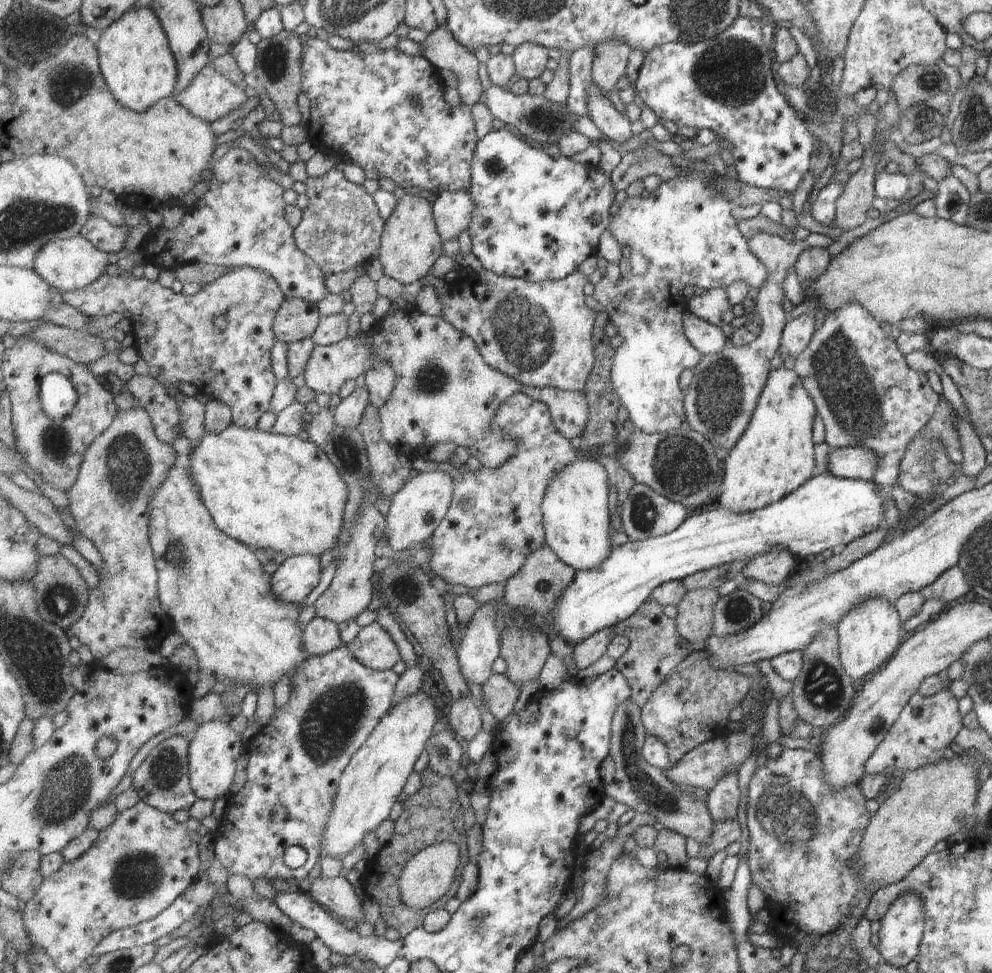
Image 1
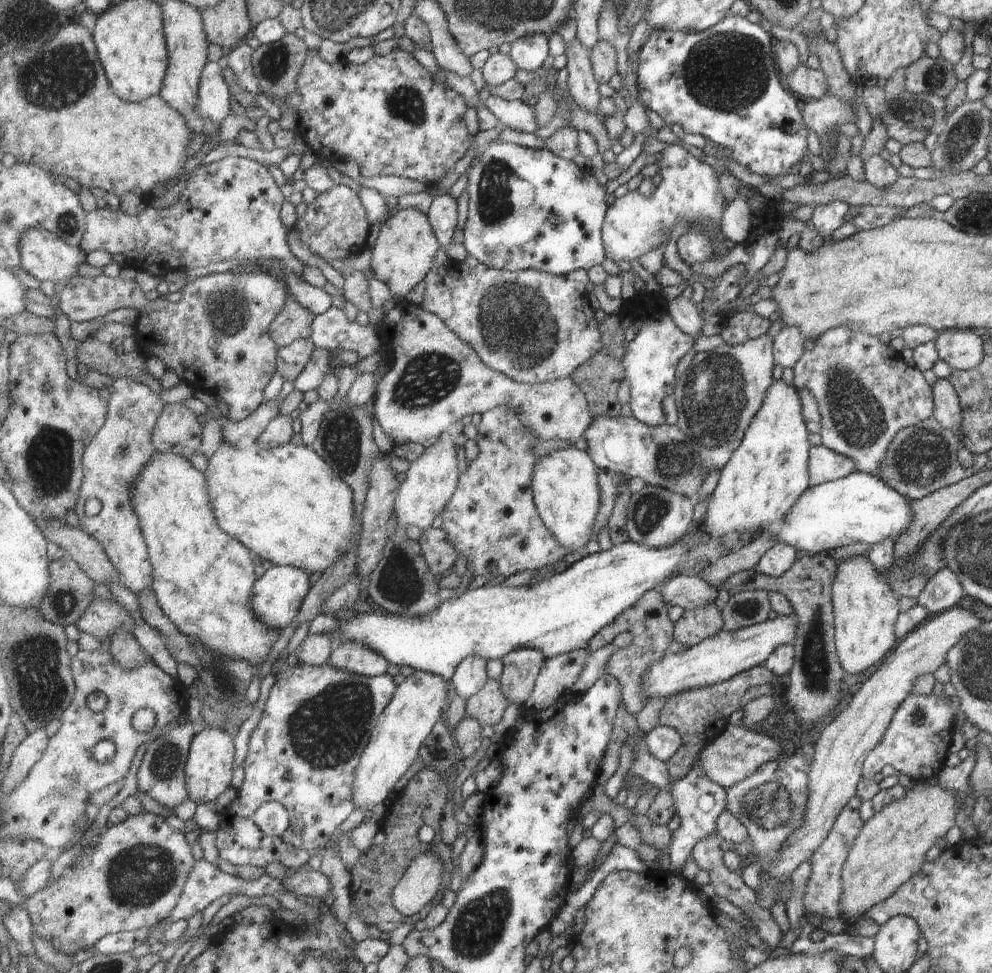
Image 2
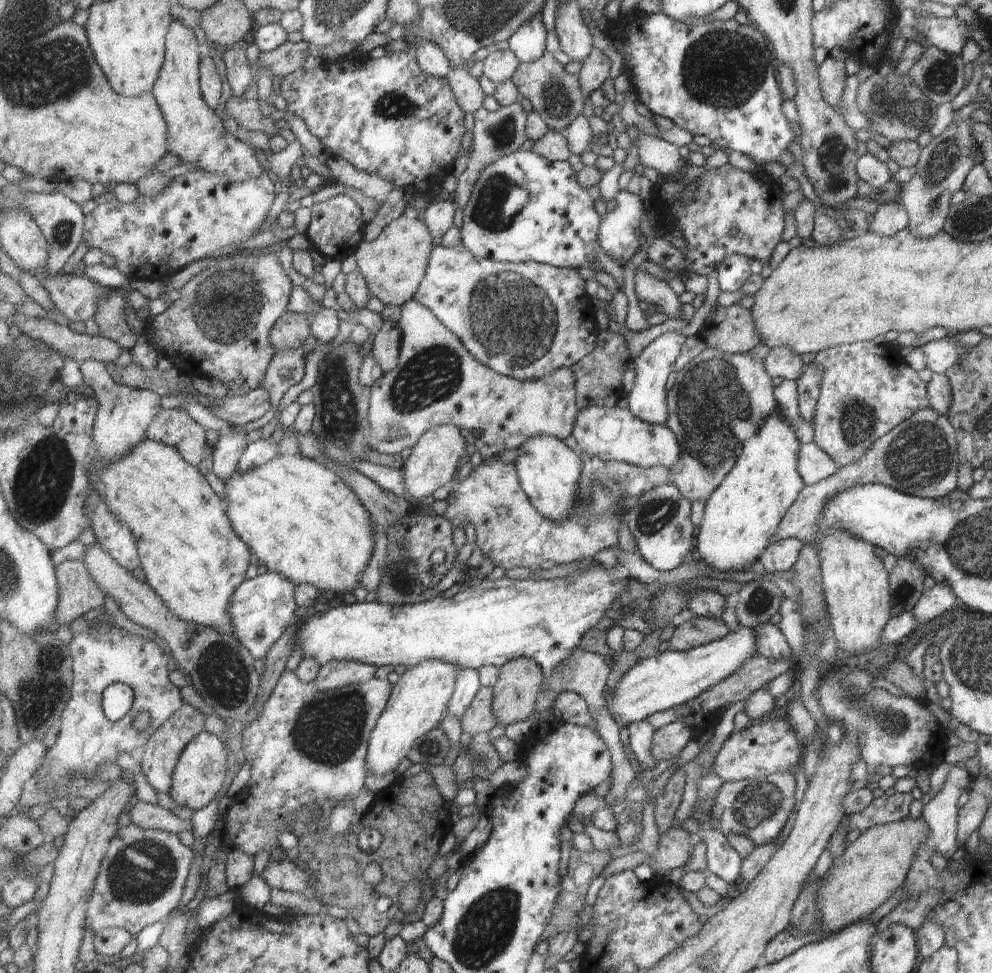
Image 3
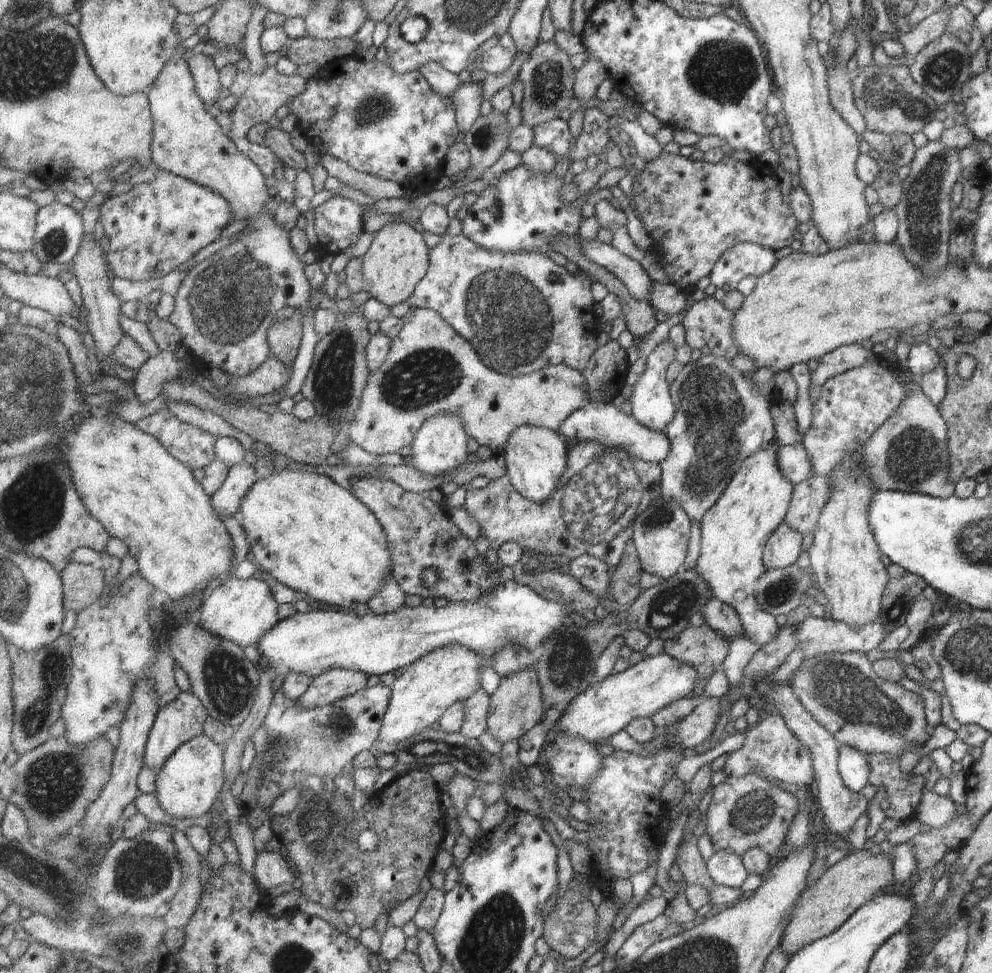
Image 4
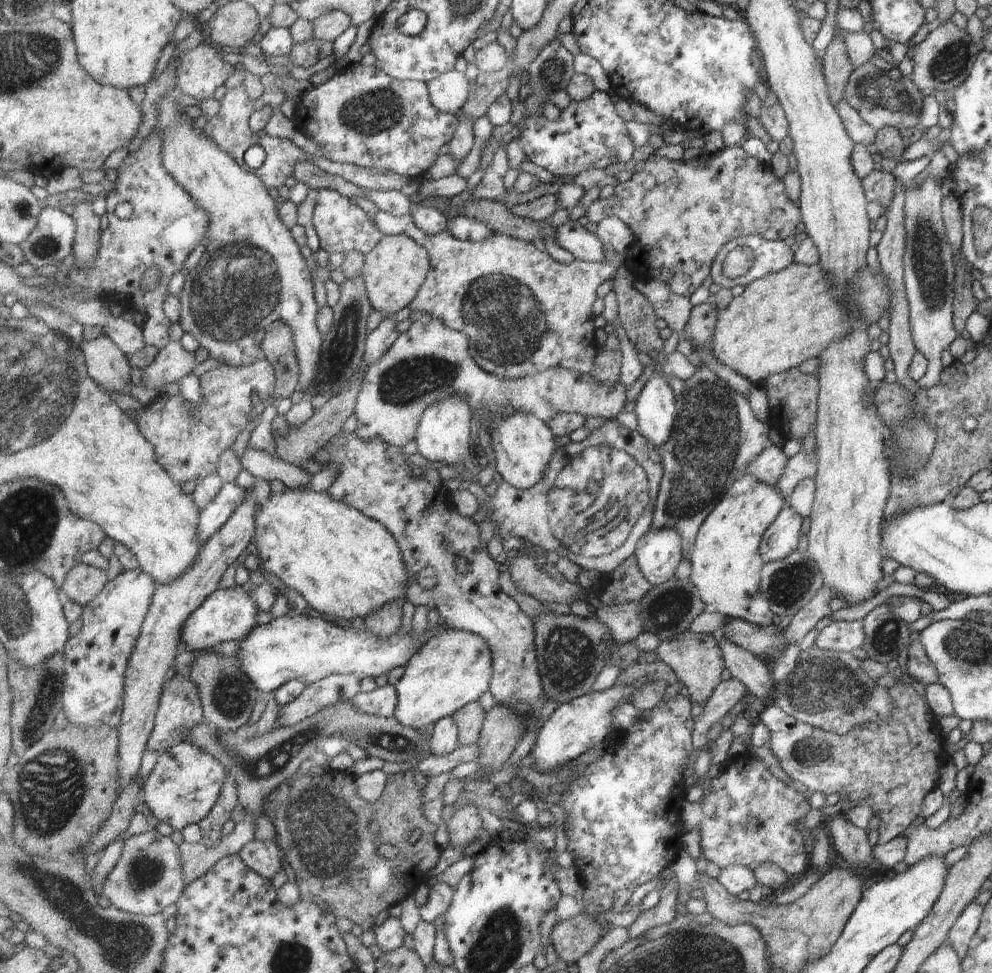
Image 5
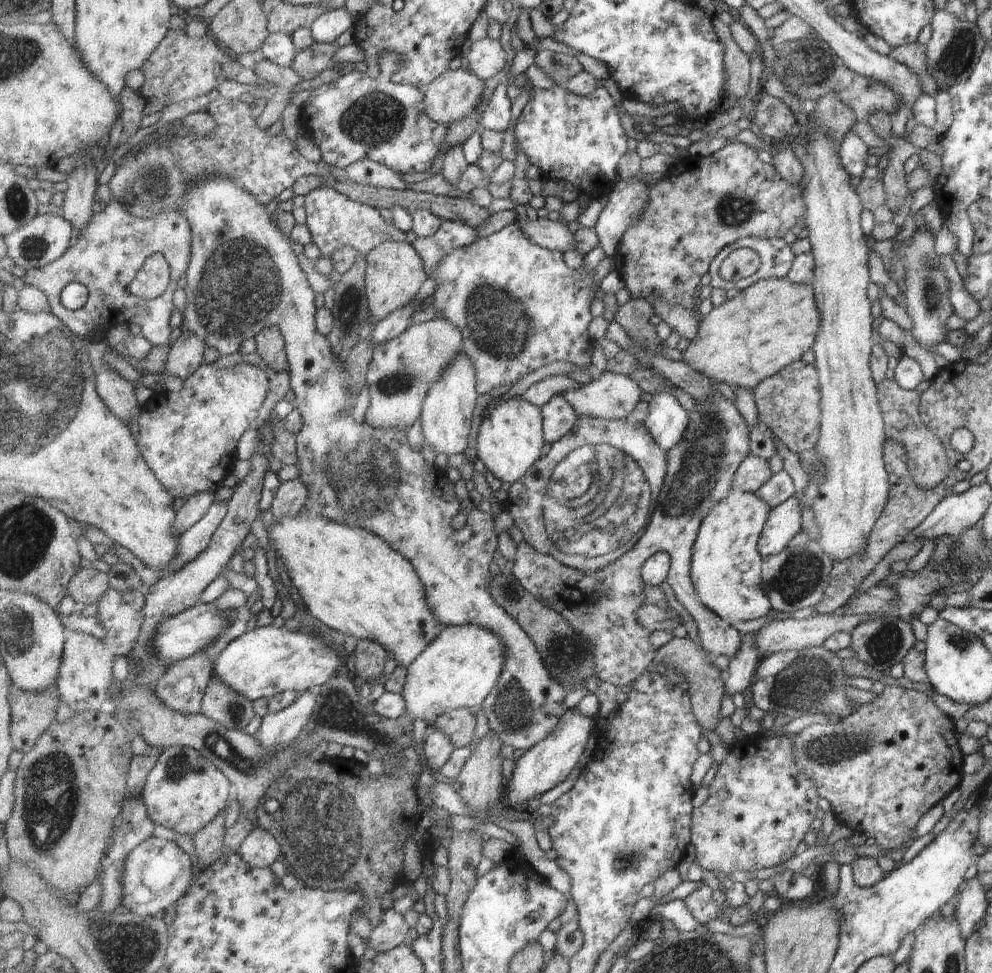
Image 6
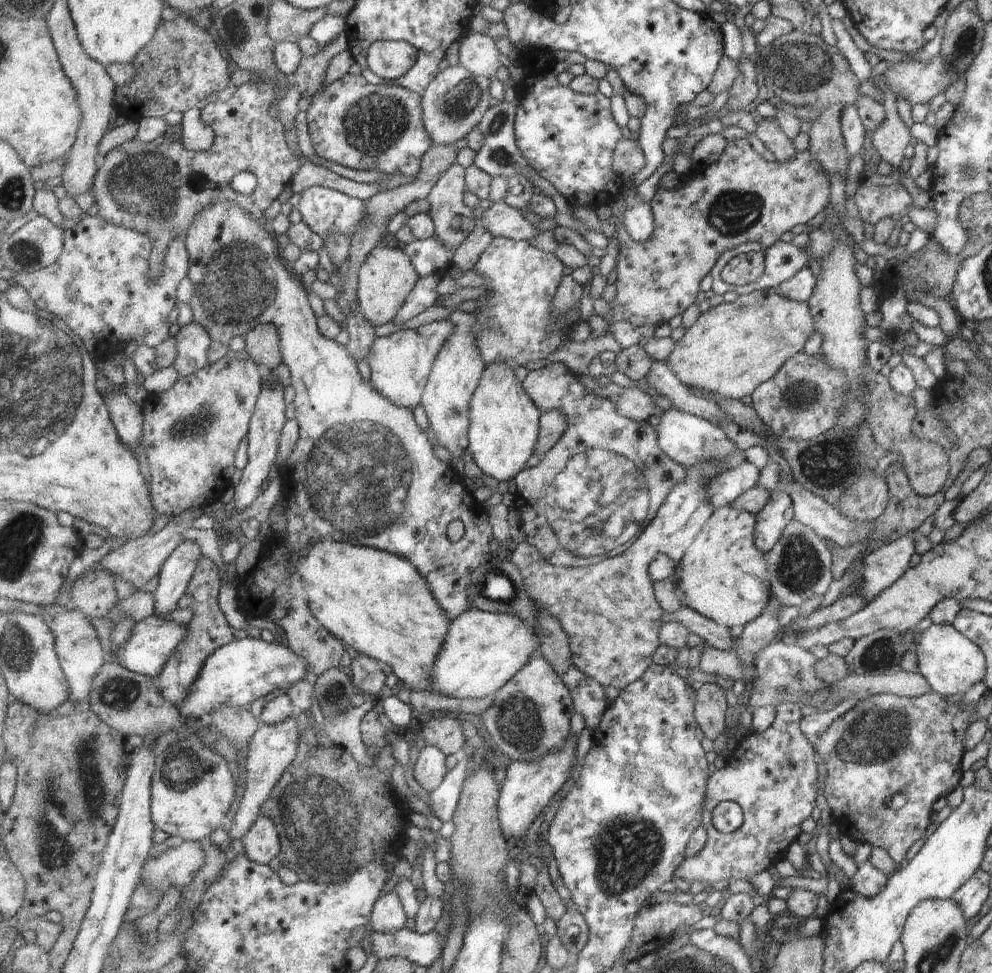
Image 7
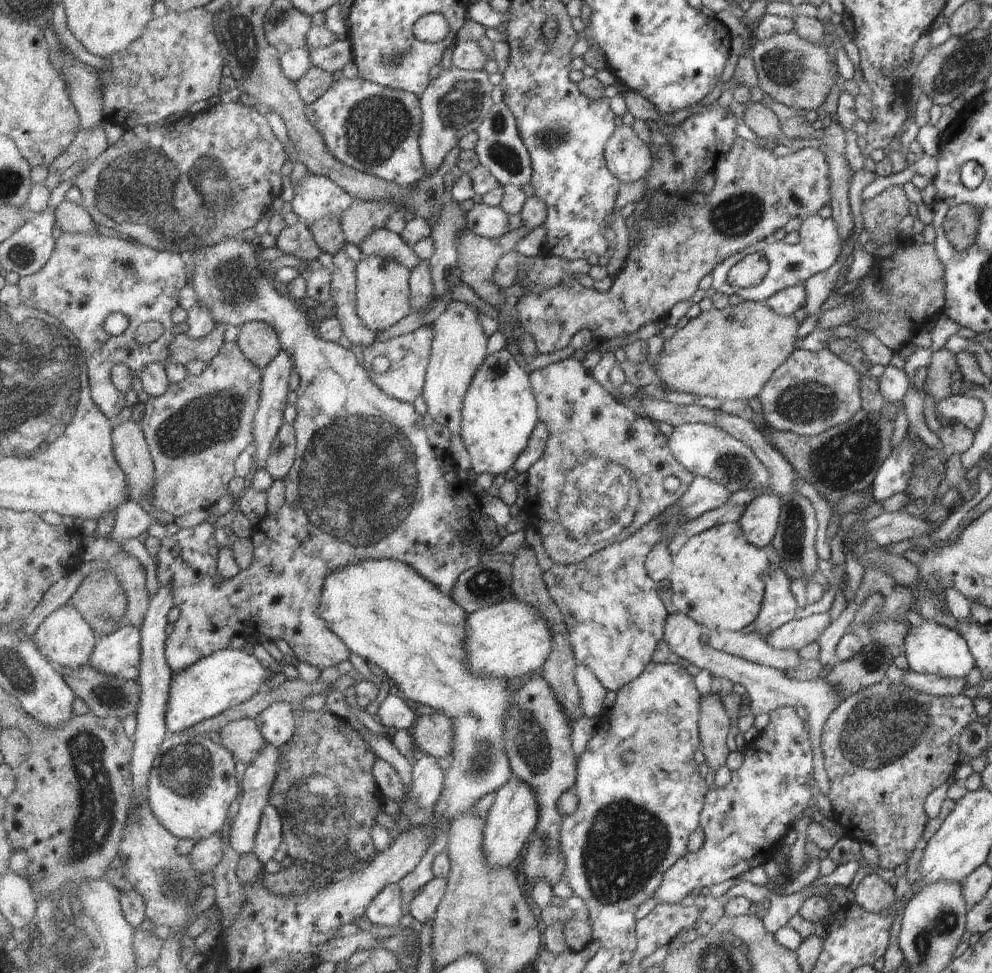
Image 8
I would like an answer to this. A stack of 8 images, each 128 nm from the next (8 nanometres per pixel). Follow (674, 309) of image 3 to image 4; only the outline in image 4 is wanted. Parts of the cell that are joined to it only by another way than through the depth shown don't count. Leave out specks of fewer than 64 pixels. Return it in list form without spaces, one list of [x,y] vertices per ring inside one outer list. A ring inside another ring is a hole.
[[[594,239],[592,242],[581,241],[585,254],[599,266],[607,268],[615,274],[630,290],[631,296],[637,300],[651,300],[653,280],[643,270],[643,266],[635,260],[631,260],[617,248],[609,244],[603,244]]]

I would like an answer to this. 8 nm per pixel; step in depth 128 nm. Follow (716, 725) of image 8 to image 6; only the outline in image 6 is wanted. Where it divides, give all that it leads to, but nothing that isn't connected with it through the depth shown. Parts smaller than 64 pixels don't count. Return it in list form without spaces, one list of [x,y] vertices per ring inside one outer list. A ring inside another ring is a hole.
[[[688,637],[676,638],[666,646],[656,650],[657,663],[665,665],[667,669],[683,675],[690,685],[693,713],[700,722],[703,730],[713,731],[721,723],[721,700],[725,700],[725,676],[721,676],[721,668],[713,664],[713,656]]]

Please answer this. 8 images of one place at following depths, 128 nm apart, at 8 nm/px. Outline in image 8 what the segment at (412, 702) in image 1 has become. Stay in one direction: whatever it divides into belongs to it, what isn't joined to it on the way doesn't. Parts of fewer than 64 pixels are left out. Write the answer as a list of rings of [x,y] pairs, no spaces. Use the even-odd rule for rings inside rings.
[[[513,596],[468,614],[469,668],[482,677],[517,678],[544,667],[555,641],[550,622],[525,600]]]

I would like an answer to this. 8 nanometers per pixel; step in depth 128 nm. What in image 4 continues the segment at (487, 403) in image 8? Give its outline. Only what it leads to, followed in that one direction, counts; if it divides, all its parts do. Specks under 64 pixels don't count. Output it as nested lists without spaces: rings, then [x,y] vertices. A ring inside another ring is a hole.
[[[524,426],[517,428],[505,446],[505,460],[507,460],[507,474],[513,486],[522,496],[528,497],[533,502],[549,500],[559,486],[560,477],[567,466],[569,448],[566,439],[552,429],[539,426]]]

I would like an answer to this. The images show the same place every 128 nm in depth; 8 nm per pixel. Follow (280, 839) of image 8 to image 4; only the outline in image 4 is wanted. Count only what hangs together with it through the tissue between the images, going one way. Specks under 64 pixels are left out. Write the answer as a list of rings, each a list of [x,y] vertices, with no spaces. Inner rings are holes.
[[[261,852],[256,856],[254,877],[265,889],[281,884],[295,884],[289,862],[279,852]]]

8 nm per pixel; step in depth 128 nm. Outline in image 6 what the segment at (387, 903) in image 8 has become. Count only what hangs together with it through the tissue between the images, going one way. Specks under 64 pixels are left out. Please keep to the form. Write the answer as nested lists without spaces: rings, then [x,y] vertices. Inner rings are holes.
[[[393,908],[382,911],[380,921],[372,929],[367,941],[370,948],[373,948],[379,954],[404,945],[405,940],[407,940],[407,934],[409,934],[409,926],[407,926],[407,922],[403,917],[403,914],[399,914]]]

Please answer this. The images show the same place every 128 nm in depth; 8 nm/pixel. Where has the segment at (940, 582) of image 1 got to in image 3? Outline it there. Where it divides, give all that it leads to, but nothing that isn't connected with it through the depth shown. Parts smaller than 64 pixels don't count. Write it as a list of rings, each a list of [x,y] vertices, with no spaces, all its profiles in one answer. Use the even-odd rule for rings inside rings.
[[[935,584],[929,590],[925,590],[919,601],[913,606],[910,611],[913,620],[919,623],[929,622],[936,616],[942,615],[952,606],[957,604],[953,590],[949,590],[947,584]]]

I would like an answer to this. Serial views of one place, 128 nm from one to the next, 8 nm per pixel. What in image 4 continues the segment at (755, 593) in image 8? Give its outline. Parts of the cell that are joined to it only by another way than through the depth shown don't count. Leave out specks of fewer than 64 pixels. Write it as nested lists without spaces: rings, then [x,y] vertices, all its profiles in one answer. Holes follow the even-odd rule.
[[[774,439],[749,456],[721,492],[721,497],[705,512],[699,526],[699,557],[695,572],[707,582],[711,597],[727,604],[739,618],[743,637],[761,648],[779,634],[773,617],[756,604],[753,592],[764,572],[762,553],[767,538],[782,524],[793,490],[793,484],[777,466],[777,448]]]

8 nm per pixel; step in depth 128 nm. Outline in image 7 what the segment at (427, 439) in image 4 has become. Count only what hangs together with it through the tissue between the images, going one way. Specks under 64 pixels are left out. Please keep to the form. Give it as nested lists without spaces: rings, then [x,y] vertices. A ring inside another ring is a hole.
[[[458,327],[457,334],[445,344],[441,354],[437,356],[432,375],[429,376],[428,387],[425,388],[422,397],[422,406],[428,416],[429,428],[435,434],[439,444],[449,453],[453,452],[453,458],[461,459],[463,454],[468,452],[469,430],[472,427],[472,400],[473,396],[476,395],[481,378],[484,376],[485,368],[484,358],[481,356],[481,350],[477,346],[477,340],[475,340],[473,332],[465,327]]]

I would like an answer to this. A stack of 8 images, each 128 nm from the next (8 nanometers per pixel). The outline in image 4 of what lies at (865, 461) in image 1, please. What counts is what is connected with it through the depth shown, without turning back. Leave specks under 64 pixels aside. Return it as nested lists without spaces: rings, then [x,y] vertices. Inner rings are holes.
[[[801,443],[777,448],[777,466],[783,472],[783,476],[793,485],[813,478],[807,454]]]

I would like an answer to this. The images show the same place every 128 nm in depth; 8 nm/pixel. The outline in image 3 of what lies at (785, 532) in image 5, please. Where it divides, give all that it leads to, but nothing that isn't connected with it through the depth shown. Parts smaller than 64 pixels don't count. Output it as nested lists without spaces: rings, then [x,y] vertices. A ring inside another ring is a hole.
[[[795,538],[777,540],[768,544],[758,561],[767,573],[789,571],[795,564],[802,546]]]

